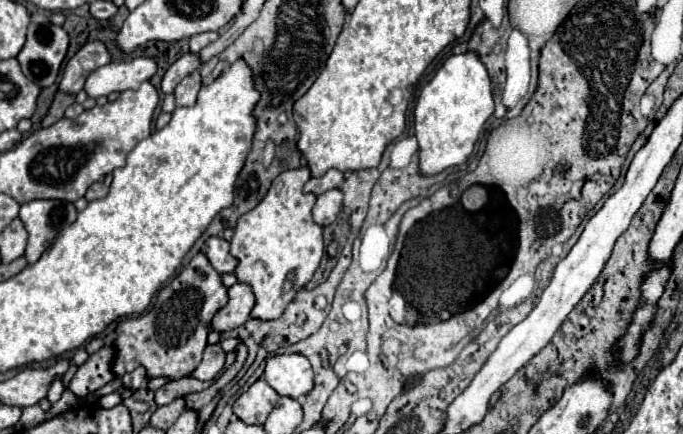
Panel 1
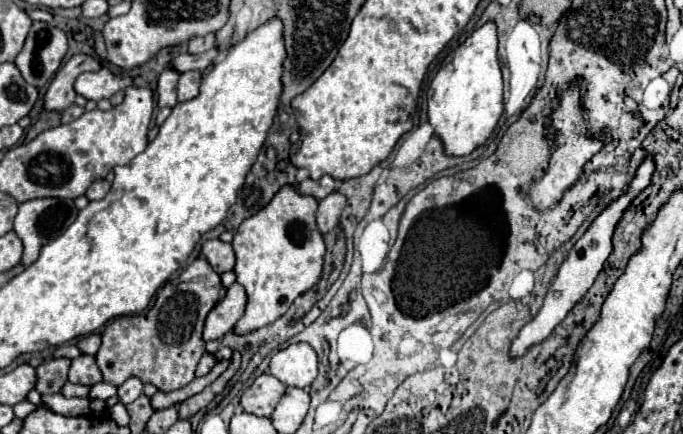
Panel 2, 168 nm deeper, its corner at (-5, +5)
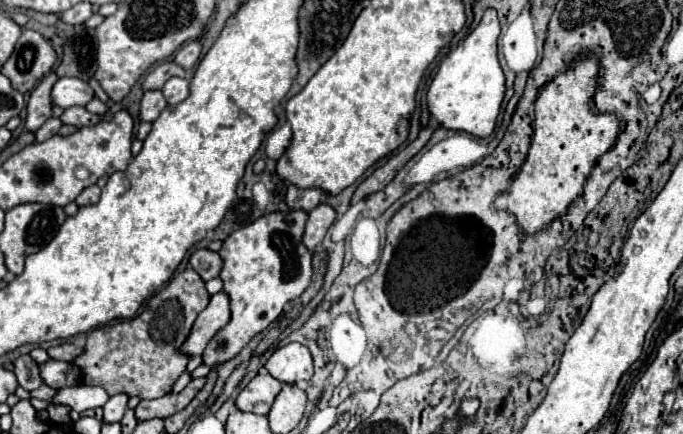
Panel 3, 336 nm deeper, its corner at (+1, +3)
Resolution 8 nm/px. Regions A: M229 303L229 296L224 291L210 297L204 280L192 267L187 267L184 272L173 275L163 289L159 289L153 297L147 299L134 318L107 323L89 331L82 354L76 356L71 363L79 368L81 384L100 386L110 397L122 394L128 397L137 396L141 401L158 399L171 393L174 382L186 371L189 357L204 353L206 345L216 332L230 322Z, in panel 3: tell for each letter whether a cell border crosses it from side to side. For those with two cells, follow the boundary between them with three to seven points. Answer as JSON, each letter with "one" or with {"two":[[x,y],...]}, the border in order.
{"A":{"two":[[210,297],[207,304],[195,317],[189,333],[179,346],[178,349],[189,356]]}}

